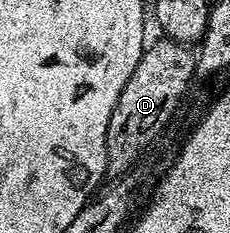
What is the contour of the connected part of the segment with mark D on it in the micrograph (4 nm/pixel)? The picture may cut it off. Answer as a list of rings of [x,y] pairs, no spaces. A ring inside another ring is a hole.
[[[161,37],[158,43],[150,42],[135,65],[135,73],[123,85],[119,101],[111,113],[107,129],[107,171],[113,177],[125,177],[129,170],[145,155],[145,150],[161,135],[161,130],[173,119],[189,82],[194,82],[197,60],[186,44]]]

